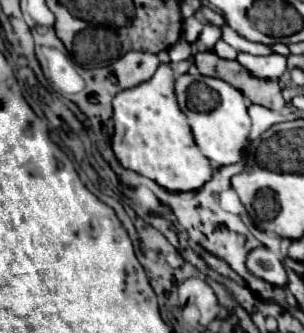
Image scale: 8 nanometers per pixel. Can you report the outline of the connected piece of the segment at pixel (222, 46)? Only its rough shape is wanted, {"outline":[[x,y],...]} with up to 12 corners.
{"outline":[[220,39],[214,46],[219,57],[235,60],[237,51]]}

